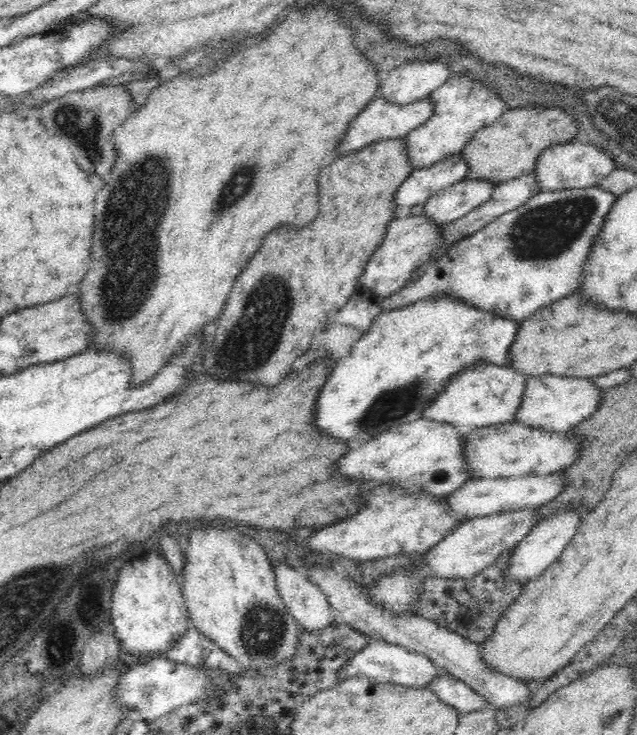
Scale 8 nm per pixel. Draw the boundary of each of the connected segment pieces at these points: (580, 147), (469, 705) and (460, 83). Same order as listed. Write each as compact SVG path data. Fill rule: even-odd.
M569 141L549 146L535 162L533 173L542 191L568 190L595 186L615 169L613 158L589 142Z
M451 675L436 676L430 682L428 690L438 695L442 703L453 707L461 715L489 708L490 703L484 697Z
M465 74L451 75L429 98L433 102L432 116L405 136L413 170L428 168L452 154L459 154L478 130L494 124L508 110L506 103L489 86Z

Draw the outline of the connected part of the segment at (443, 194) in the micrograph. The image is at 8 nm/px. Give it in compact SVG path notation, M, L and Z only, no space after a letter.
M464 179L439 190L428 199L423 205L423 214L438 225L446 225L448 222L463 218L468 212L488 202L496 185L498 184L483 180Z

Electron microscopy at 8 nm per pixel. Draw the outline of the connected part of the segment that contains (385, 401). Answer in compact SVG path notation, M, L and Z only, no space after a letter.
M440 296L426 298L410 306L382 311L372 326L364 331L350 352L334 362L326 384L316 402L314 424L330 438L342 442L368 442L390 427L421 418L423 410L434 401L440 390L457 372L468 365L488 361L494 365L509 366L509 348L518 334L519 321L502 318L493 312L480 310L460 298Z

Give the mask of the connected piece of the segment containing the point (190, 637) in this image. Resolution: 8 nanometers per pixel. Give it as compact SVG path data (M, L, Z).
M191 622L184 636L174 642L163 656L168 657L174 663L186 665L202 665L208 658L208 654L214 650L214 642L204 636Z

